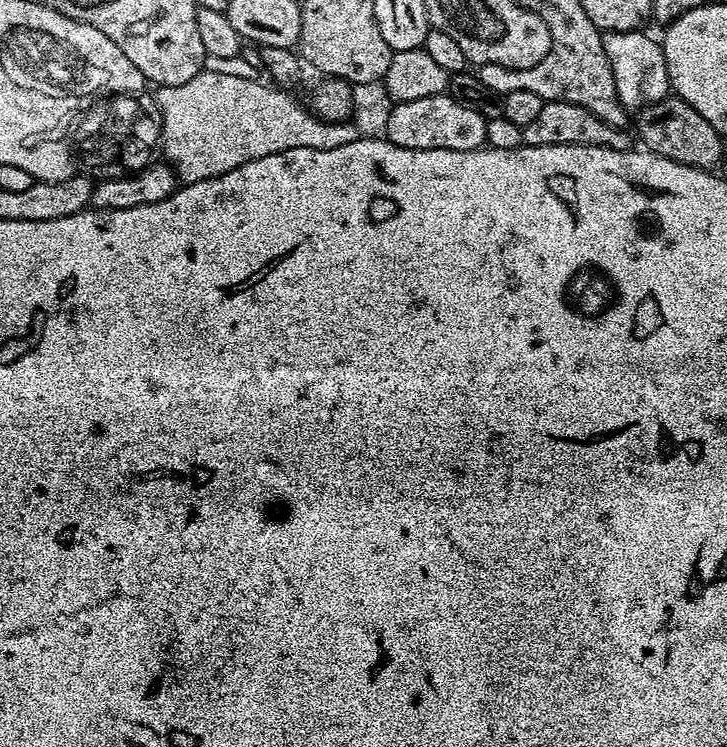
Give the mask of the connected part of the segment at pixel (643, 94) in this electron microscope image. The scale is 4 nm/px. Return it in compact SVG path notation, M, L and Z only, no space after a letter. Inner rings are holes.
M647 31L609 32L604 36L606 58L614 74L614 90L618 90L620 105L629 114L639 113L647 104L665 100L670 95L670 81L661 41L647 36Z

